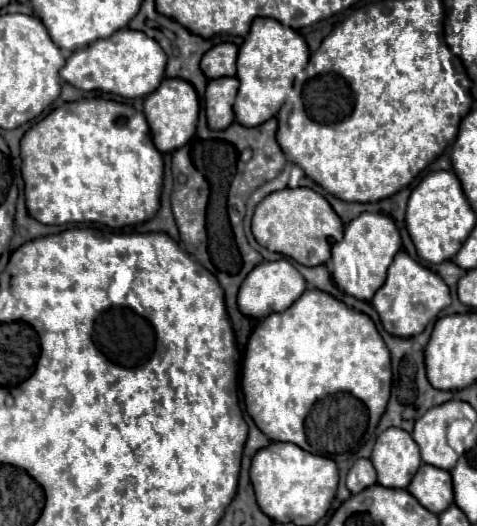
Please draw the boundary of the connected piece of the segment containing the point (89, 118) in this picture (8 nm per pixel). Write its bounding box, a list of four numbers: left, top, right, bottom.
[21,98,163,228]

